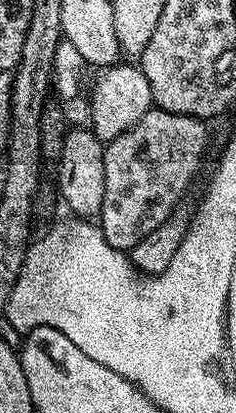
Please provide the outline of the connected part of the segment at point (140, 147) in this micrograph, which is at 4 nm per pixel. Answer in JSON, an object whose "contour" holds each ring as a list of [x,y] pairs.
{"contour":[[[153,108],[134,128],[105,145],[106,192],[98,225],[115,250],[131,252],[181,205],[180,197],[208,154],[208,130],[204,126],[201,119]]]}

